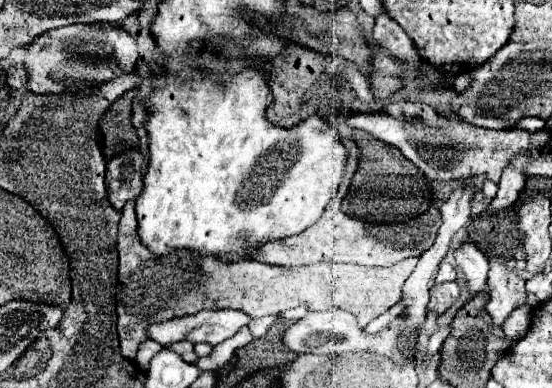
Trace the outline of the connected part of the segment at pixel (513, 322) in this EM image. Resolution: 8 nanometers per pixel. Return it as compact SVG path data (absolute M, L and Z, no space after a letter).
M520 306L516 308L504 322L504 332L508 338L508 346L514 344L514 340L520 338L520 334L524 334L524 330L528 330L528 322L530 322L530 306Z

